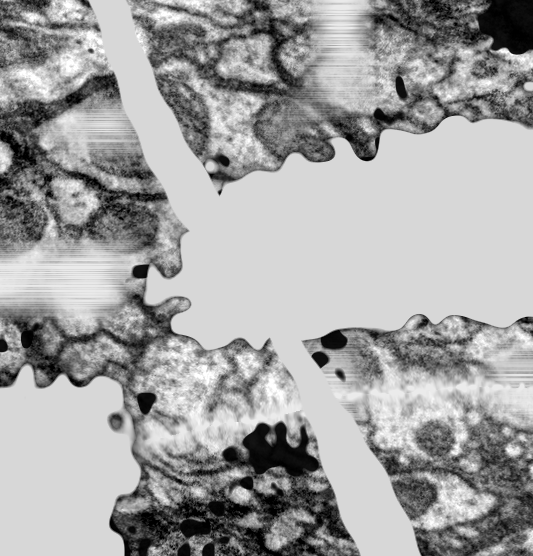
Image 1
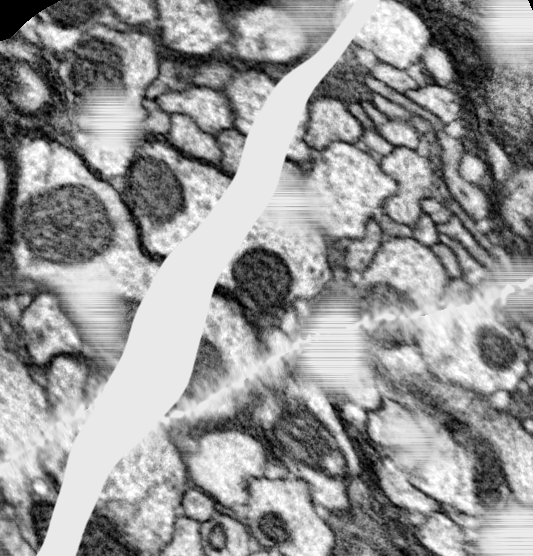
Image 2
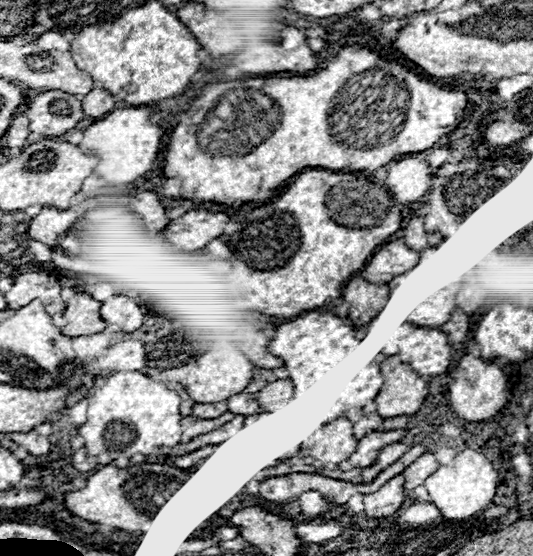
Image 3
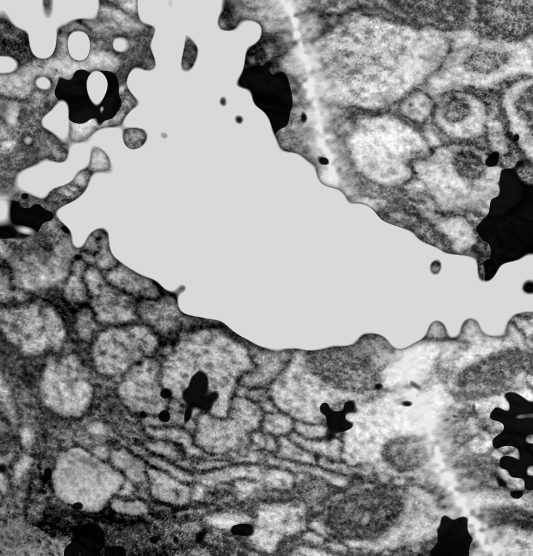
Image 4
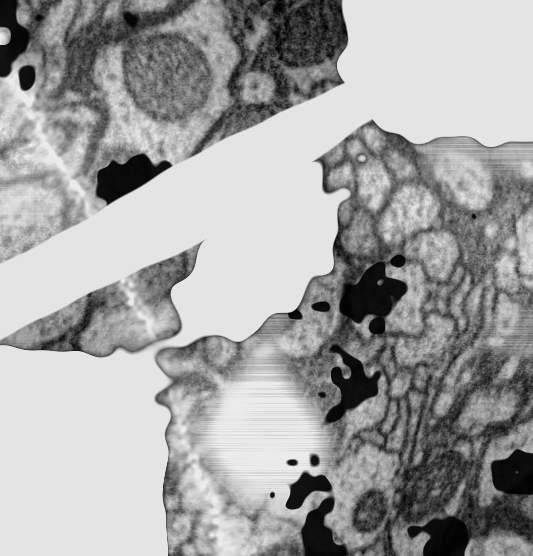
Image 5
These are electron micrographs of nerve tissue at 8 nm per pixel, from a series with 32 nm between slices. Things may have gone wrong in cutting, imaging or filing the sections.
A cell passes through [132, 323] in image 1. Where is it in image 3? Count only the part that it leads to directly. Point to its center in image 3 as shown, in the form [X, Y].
[364, 300]

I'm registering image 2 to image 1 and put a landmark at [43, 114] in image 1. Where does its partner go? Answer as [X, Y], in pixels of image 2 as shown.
[15, 155]

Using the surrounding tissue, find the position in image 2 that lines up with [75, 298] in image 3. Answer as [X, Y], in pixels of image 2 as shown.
[379, 439]

